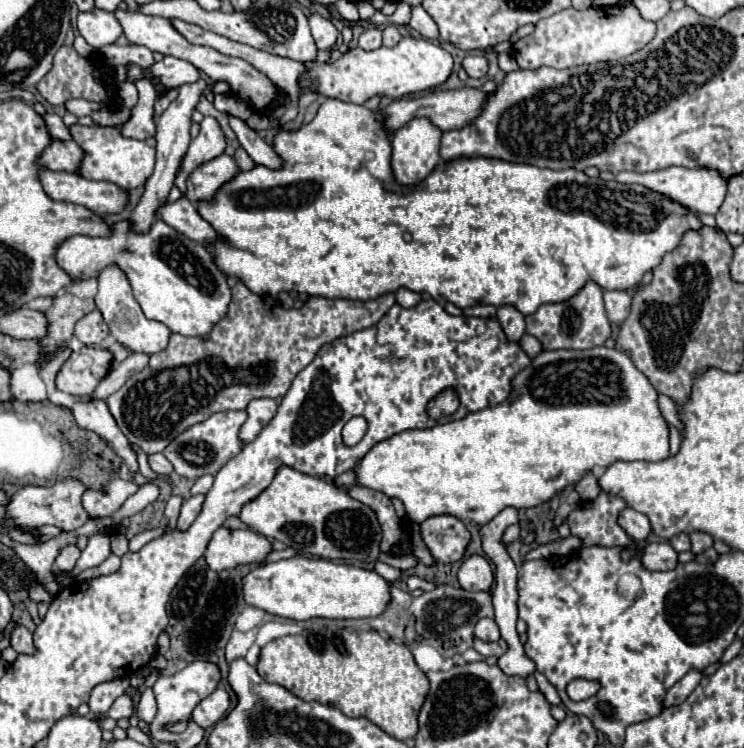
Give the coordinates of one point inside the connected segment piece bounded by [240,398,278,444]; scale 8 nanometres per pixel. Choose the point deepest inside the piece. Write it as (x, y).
(260, 411)

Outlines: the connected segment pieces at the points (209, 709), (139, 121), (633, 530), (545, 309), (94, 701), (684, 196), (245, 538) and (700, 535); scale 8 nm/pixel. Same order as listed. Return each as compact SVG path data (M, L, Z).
M216 688L208 698L204 698L192 712L192 720L202 728L212 728L230 710L230 694L224 688Z
M148 78L136 80L136 88L140 92L140 100L130 110L130 118L120 128L120 132L126 138L150 138L150 136L154 136L154 130L156 130L156 126L154 126L154 100L158 94Z
M626 508L626 510L620 514L618 524L620 524L620 526L628 532L628 536L634 538L636 542L644 542L644 540L648 538L648 534L652 532L650 520L648 520L644 514L640 514L640 512L632 510L632 508Z
M588 282L568 302L542 304L532 316L526 316L526 334L538 338L544 350L588 350L602 346L610 338L610 322L604 312L602 288L594 282Z
M116 678L116 680L110 680L110 682L102 682L98 684L92 694L90 694L90 700L88 700L88 706L94 714L102 714L106 712L112 702L122 696L126 692L126 688L130 688L130 678Z
M670 166L670 168L662 168L656 172L620 172L616 174L618 182L624 184L644 184L646 188L660 192L668 198L672 198L674 202L684 204L686 208L700 212L700 214L716 214L724 202L726 196L726 188L728 188L728 178L724 178L720 172L716 172L714 168L680 168L680 166Z
M218 528L204 554L206 564L214 570L228 570L236 566L262 564L272 552L272 542L254 530Z
M692 532L690 534L690 542L692 542L692 552L694 554L700 554L706 548L712 546L712 536L706 534L706 532Z

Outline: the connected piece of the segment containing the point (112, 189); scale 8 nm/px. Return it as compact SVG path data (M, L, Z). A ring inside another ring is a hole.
M44 170L40 180L52 200L80 204L96 214L118 214L128 204L128 192L110 182L96 182L78 174L52 170Z

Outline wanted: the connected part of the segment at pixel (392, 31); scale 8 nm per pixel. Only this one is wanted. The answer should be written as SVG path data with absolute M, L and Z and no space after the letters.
M386 26L384 28L384 46L386 48L394 48L398 42L400 42L400 34L398 34L398 30L396 30L396 26Z

